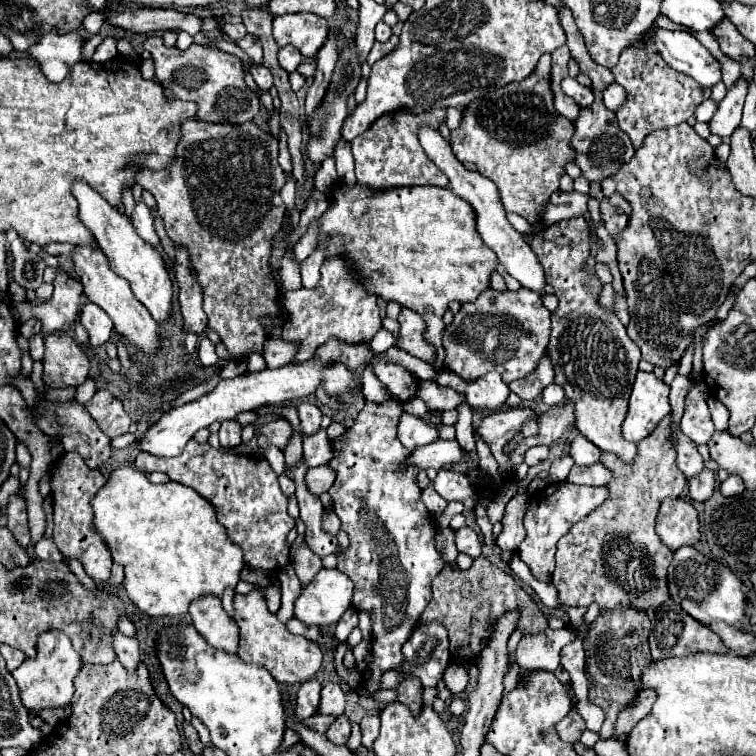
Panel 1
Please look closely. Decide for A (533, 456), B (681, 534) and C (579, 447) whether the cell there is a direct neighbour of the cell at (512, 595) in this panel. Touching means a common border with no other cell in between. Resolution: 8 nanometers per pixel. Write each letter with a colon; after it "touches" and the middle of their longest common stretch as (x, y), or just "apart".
A: apart
B: apart
C: apart

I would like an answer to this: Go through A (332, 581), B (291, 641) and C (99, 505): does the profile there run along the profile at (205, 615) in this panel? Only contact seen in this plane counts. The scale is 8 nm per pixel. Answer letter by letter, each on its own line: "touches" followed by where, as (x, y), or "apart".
A: apart
B: touches (238, 634)
C: touches (199, 597)

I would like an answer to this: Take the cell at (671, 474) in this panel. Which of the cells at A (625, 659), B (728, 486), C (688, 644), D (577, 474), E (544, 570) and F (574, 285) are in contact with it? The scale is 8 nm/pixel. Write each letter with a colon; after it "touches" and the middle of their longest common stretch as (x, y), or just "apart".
A: touches (625, 607)
B: apart
C: touches (659, 606)
D: touches (608, 469)
E: touches (570, 528)
F: touches (620, 458)

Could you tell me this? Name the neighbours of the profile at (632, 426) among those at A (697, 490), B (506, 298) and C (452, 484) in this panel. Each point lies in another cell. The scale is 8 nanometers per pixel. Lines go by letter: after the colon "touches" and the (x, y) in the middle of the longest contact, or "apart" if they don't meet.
A: apart
B: apart
C: apart

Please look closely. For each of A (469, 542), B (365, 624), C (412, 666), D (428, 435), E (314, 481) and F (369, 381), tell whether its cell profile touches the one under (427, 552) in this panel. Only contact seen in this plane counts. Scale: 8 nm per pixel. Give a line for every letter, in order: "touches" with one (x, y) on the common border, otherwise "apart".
A: apart
B: touches (371, 620)
C: touches (402, 658)
D: touches (397, 434)
E: touches (334, 478)
F: touches (379, 402)

